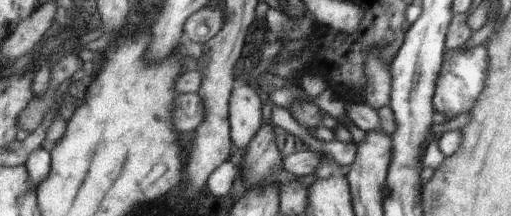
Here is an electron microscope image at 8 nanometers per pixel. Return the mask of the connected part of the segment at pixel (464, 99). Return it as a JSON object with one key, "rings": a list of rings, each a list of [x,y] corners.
{"rings":[[[480,45],[470,51],[459,51],[459,48],[452,50],[443,61],[441,73],[436,82],[433,104],[437,120],[441,115],[447,115],[453,119],[460,113],[469,112],[485,87],[486,71],[488,71],[489,59],[486,47]]]}

